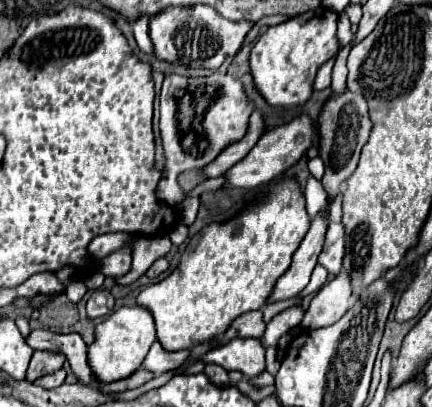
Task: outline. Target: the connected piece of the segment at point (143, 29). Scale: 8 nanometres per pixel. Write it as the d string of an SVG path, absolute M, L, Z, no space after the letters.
M139 18L135 24L133 24L133 32L135 32L135 40L137 40L137 46L139 50L145 54L145 56L155 56L153 54L153 44L151 44L151 38L149 38L149 18Z

